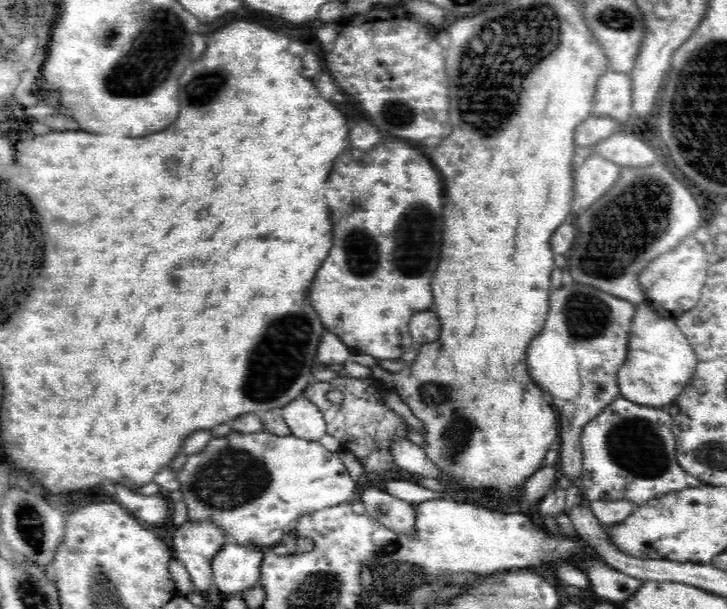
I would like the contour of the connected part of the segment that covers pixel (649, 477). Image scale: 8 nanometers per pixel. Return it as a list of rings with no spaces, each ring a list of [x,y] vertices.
[[[619,395],[596,419],[582,430],[583,470],[580,478],[582,496],[590,501],[628,499],[634,504],[646,502],[658,493],[685,489],[688,474],[677,461],[677,444],[672,416],[661,408],[642,407]]]

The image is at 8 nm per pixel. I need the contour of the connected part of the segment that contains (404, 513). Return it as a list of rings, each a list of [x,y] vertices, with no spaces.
[[[364,488],[361,492],[358,498],[364,503],[366,513],[374,520],[396,534],[416,532],[414,529],[416,511],[410,503],[378,488]]]

